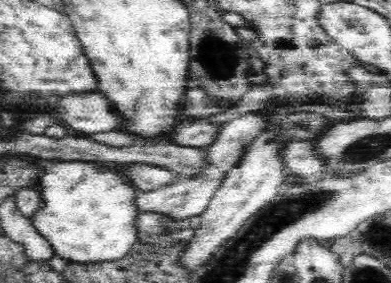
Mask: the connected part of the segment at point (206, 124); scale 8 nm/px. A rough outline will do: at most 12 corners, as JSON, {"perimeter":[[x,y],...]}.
{"perimeter":[[203,117],[177,127],[175,142],[206,148],[216,141],[223,124]]}

